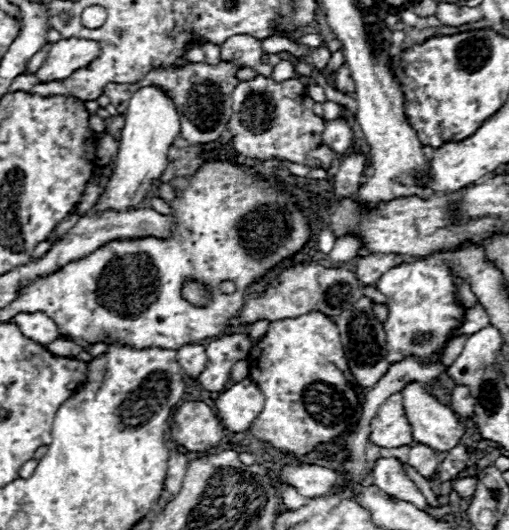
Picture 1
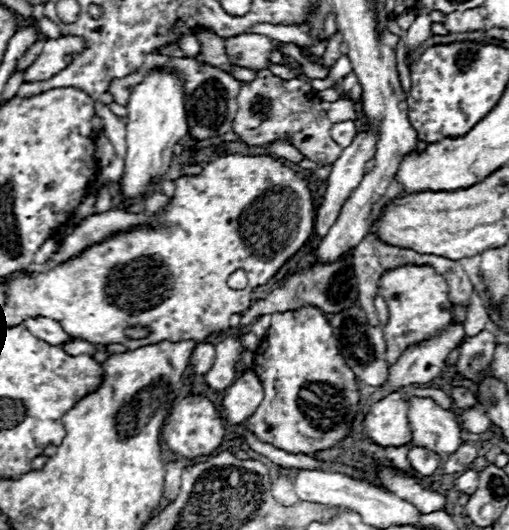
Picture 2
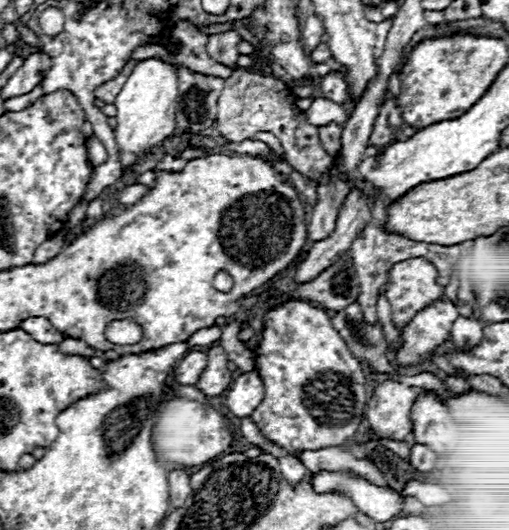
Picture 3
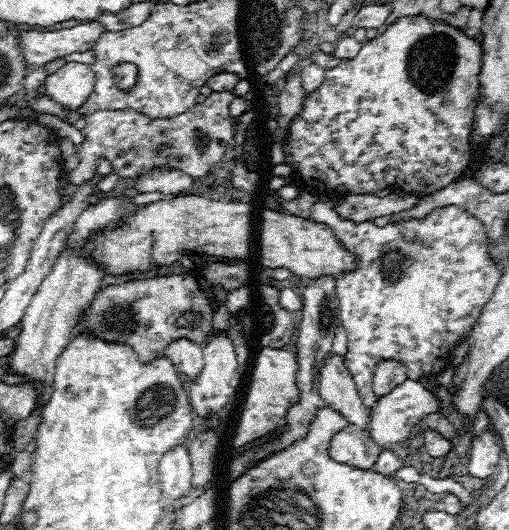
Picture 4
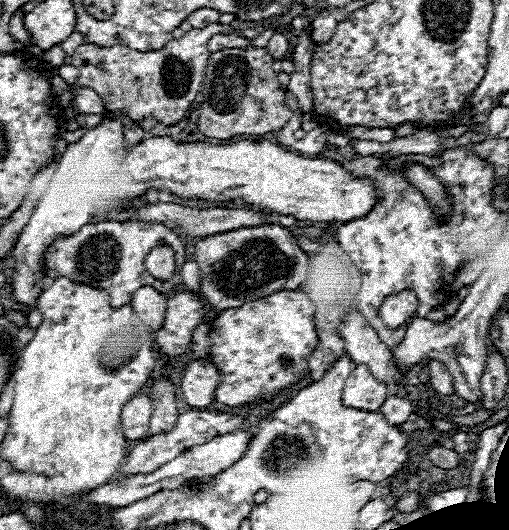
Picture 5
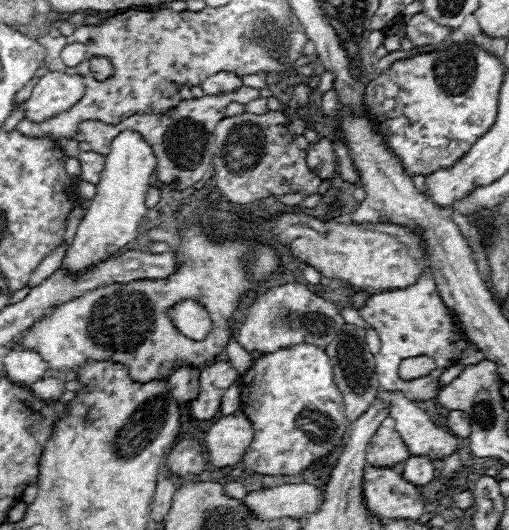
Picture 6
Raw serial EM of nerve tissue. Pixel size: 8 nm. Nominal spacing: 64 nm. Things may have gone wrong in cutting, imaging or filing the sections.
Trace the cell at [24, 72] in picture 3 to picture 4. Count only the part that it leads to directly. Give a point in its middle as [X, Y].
[70, 87]

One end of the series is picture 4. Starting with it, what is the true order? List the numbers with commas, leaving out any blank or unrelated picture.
4, 5, 6, 1, 2, 3

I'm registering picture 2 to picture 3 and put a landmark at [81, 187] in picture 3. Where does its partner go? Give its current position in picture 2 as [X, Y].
[88, 188]

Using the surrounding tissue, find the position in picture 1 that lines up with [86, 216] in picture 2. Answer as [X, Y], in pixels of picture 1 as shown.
[88, 211]

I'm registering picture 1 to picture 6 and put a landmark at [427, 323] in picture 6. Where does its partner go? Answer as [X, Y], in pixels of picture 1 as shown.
[436, 292]

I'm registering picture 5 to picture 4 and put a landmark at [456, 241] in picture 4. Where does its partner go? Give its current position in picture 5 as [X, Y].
[469, 177]

